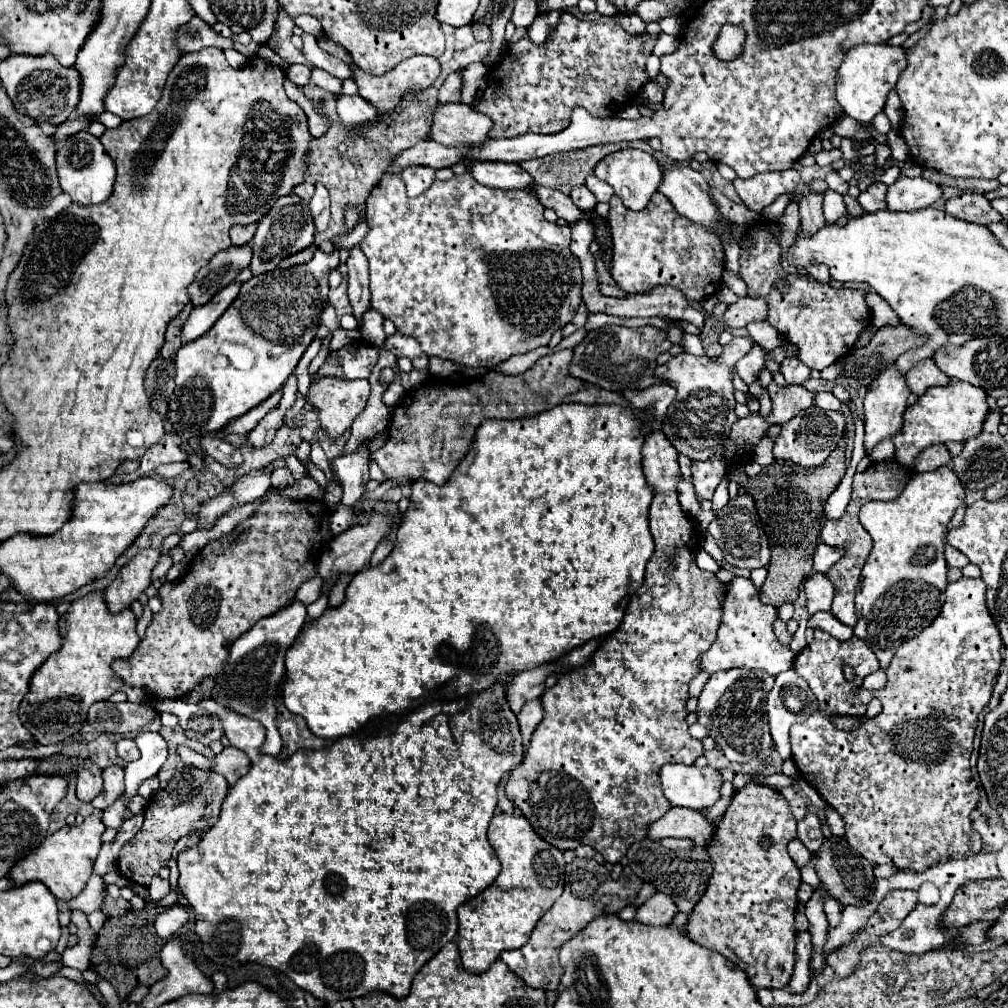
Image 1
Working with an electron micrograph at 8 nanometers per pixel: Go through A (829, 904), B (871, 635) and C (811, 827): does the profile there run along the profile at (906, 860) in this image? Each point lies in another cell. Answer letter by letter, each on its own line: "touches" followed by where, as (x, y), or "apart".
A: apart
B: touches (922, 629)
C: apart

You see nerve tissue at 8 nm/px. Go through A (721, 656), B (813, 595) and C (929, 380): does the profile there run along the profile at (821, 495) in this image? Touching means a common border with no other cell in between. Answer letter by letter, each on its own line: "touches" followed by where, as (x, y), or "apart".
A: touches (765, 602)
B: touches (802, 586)
C: apart

